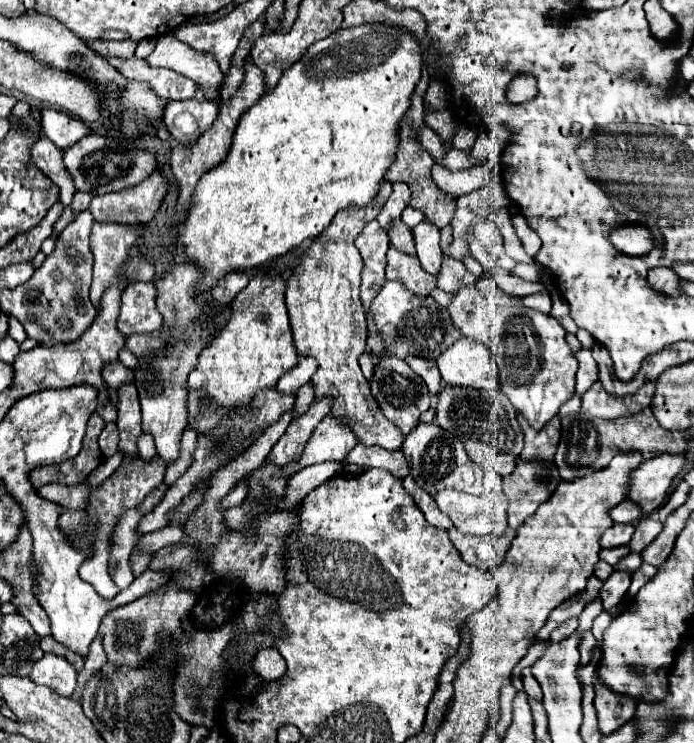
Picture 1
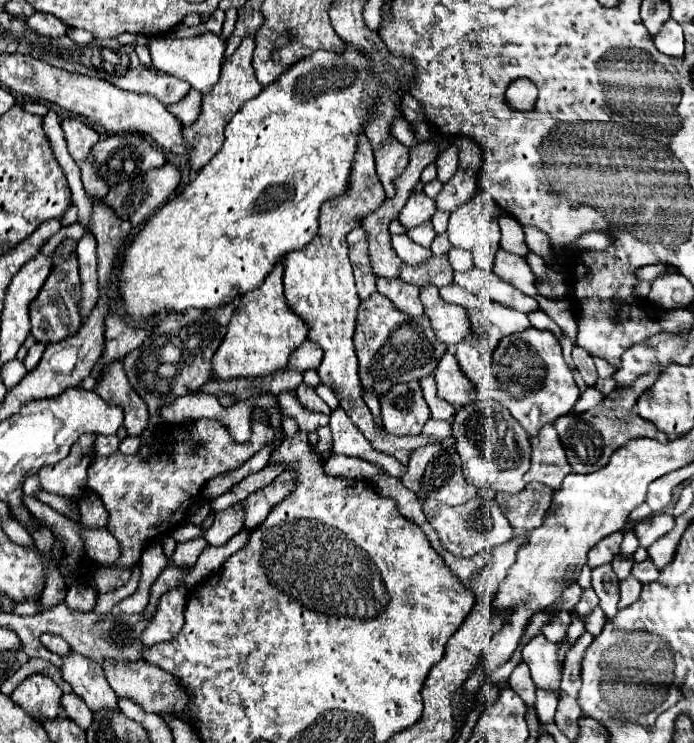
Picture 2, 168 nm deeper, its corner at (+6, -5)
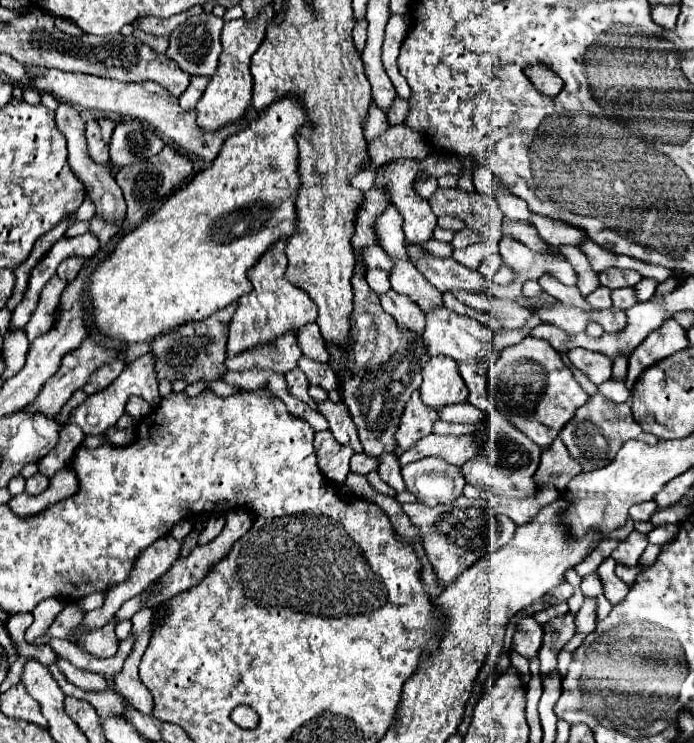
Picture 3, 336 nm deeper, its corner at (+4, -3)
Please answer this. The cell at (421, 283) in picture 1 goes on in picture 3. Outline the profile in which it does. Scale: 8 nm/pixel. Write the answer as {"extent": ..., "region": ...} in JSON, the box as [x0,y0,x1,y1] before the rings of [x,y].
{"extent":[381,290,425,332],"region":[[[387,290],[381,296],[381,304],[385,308],[387,314],[391,314],[399,326],[409,328],[413,332],[423,332],[425,328],[425,316],[423,310],[419,306],[415,306],[415,302],[411,302],[411,298],[407,294],[399,294],[395,290]]]}

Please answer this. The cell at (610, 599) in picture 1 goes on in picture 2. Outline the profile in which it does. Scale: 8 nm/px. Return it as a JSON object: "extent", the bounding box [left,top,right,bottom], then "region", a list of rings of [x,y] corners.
{"extent":[611,554,633,580],"region":[[[617,554],[617,556],[613,558],[611,566],[613,566],[613,572],[619,576],[619,580],[623,580],[623,578],[627,578],[627,576],[631,574],[631,568],[633,568],[633,556],[623,558],[621,554]]]}

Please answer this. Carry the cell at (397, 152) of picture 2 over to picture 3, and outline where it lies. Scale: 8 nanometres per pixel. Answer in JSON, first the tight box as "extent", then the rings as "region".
{"extent":[365,102,389,142],"region":[[[371,102],[371,110],[369,110],[369,116],[367,116],[367,122],[365,122],[365,138],[367,138],[367,142],[373,142],[375,138],[383,136],[387,130],[389,130],[387,116],[383,114],[383,110],[379,110]]]}

